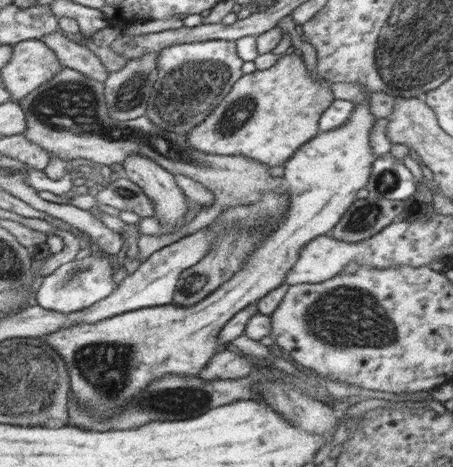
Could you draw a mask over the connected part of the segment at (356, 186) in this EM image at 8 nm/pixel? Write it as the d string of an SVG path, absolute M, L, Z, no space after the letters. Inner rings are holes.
M356 103L354 112L348 121L334 129L334 131L319 132L314 139L299 147L286 162L284 162L284 175L288 181L288 210L282 222L271 232L271 235L258 244L256 250L248 254L244 266L222 283L217 290L212 291L206 298L200 300L192 307L180 307L180 305L166 304L143 307L140 309L122 312L109 318L88 322L84 324L72 324L72 326L58 328L54 333L44 334L44 343L48 343L60 357L70 375L70 387L78 395L82 403L96 409L98 413L112 414L122 408L122 404L136 398L150 382L158 380L164 374L180 374L181 376L196 376L200 370L210 362L210 358L220 351L222 345L218 343L218 335L224 324L244 307L264 297L272 290L280 287L286 279L290 268L300 258L302 246L310 240L329 233L346 210L356 200L356 193L367 187L371 167L376 158L370 145L370 133L373 130L377 118L372 115L368 103Z

